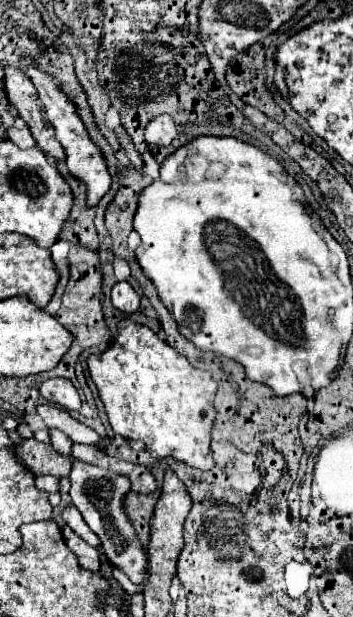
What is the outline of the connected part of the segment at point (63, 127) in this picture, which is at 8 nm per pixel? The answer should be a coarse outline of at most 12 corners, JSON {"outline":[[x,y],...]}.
{"outline":[[33,68],[45,116],[65,148],[87,206],[109,192],[105,158],[51,76]]}

